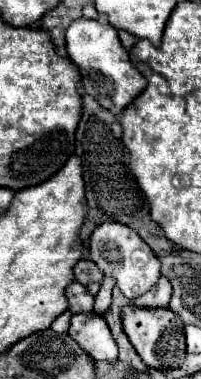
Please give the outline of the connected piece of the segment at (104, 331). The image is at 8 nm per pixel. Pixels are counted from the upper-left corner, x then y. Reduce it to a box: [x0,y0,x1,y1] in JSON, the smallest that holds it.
[69,313,119,363]

